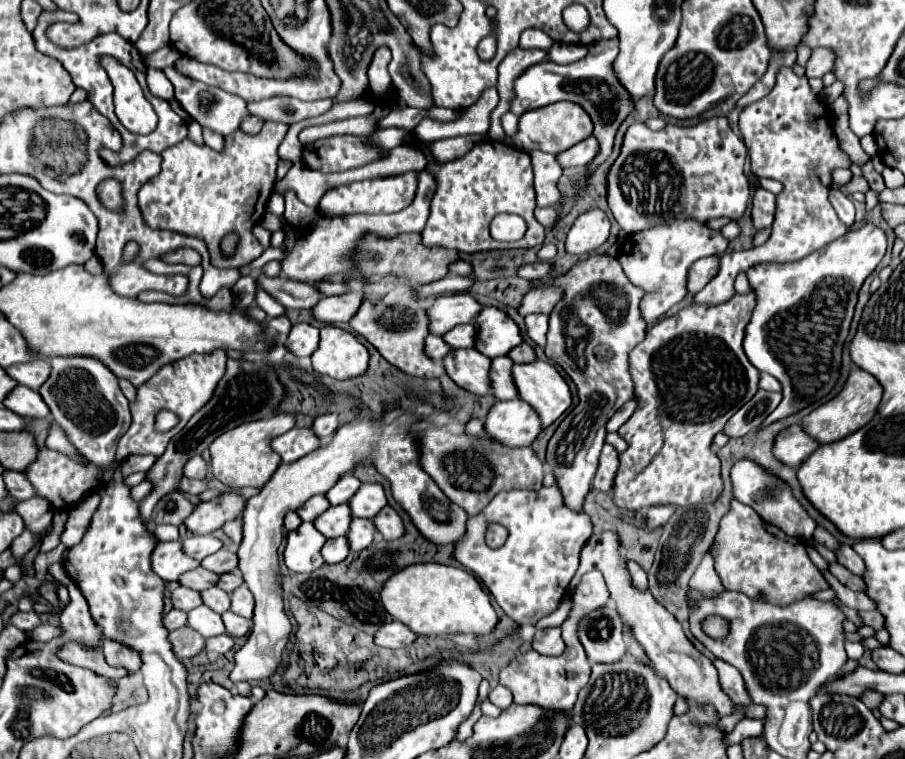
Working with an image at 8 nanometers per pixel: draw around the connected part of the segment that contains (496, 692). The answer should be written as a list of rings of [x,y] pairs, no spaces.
[[[502,685],[494,687],[494,689],[488,693],[488,699],[490,699],[490,703],[494,703],[494,705],[500,707],[500,709],[506,709],[506,707],[512,705],[512,693],[510,693],[506,687],[502,687]]]

